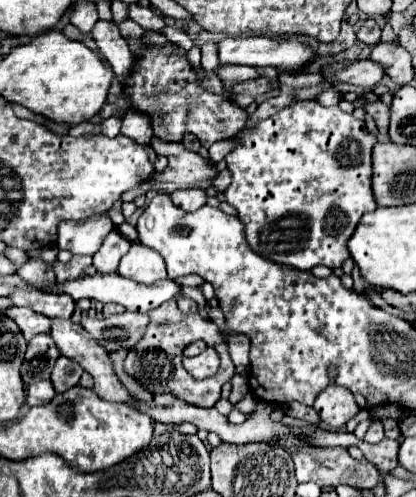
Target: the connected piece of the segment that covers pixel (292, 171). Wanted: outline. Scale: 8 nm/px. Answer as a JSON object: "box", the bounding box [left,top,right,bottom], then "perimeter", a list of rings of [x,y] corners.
{"box":[224,101,378,271],"perimeter":[[[294,101],[290,107],[282,109],[280,113],[276,113],[276,115],[272,115],[268,119],[262,119],[262,121],[258,121],[252,127],[244,127],[238,135],[234,135],[232,137],[234,149],[224,159],[226,165],[228,165],[228,169],[230,169],[230,173],[232,173],[232,183],[224,191],[224,199],[226,199],[226,203],[230,203],[236,209],[238,219],[244,223],[246,241],[248,241],[250,249],[254,253],[258,253],[260,257],[268,259],[268,261],[282,263],[282,265],[292,265],[294,269],[300,269],[300,271],[308,271],[308,269],[312,269],[316,265],[326,265],[330,269],[340,267],[350,257],[346,241],[354,233],[360,217],[364,213],[374,211],[378,207],[376,201],[374,201],[372,189],[370,189],[370,153],[372,153],[372,149],[370,149],[372,147],[370,145],[370,137],[372,137],[372,145],[374,145],[376,137],[366,129],[364,121],[354,119],[354,115],[344,113],[340,107],[324,107],[318,101]]]}

